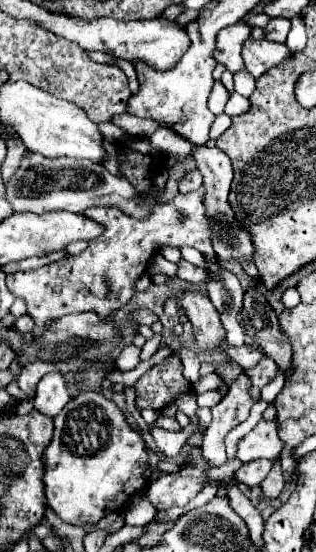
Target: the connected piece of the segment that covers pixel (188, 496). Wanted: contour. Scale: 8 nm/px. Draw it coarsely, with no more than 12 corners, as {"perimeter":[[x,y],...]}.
{"perimeter":[[193,446],[177,474],[149,486],[157,510],[187,506],[213,464]]}

